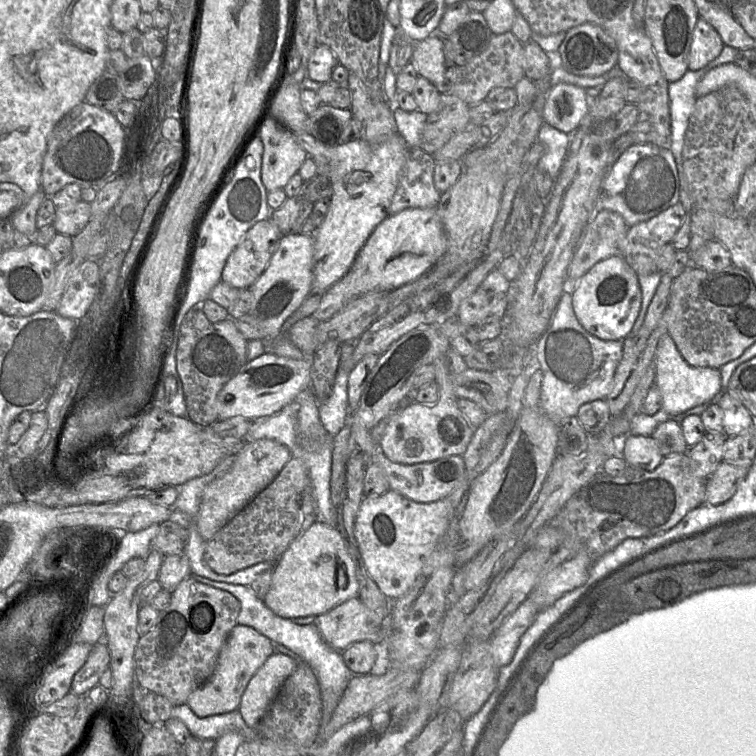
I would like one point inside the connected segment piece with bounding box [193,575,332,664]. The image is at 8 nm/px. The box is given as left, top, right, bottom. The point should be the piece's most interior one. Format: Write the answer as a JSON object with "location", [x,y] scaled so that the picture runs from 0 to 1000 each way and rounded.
{"location":[403,847]}

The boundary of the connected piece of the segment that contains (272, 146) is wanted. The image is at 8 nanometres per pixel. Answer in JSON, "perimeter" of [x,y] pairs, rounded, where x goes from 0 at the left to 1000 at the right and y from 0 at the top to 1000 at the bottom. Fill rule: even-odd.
{"perimeter":[[[362,156],[353,157],[345,168],[344,183],[349,198],[345,238],[354,254],[374,250],[384,235],[394,229],[406,210],[386,173]]]}

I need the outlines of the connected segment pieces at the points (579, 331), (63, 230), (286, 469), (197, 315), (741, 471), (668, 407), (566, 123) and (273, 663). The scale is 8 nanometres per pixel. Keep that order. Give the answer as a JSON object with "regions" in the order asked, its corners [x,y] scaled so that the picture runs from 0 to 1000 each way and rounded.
{"regions":[[[[749,368],[746,388],[730,422],[708,455],[718,495],[714,540],[739,563],[754,552],[763,550],[772,533],[800,529],[810,515],[813,491],[824,471],[823,451],[787,446],[765,426],[757,406],[757,388],[766,370]]],[[[104,266],[74,278],[69,299],[75,310],[97,313],[106,308],[120,290],[119,269]]],[[[385,603],[362,635],[274,716],[270,739],[286,758],[304,761],[344,743],[366,743],[382,722],[419,689],[407,619]]],[[[266,403],[246,415],[238,433],[233,462],[233,489],[241,507],[250,556],[271,565],[291,556],[287,544],[288,521],[328,479],[328,452],[306,421],[279,427],[269,414]]],[[[958,608],[934,635],[933,665],[950,668],[963,663],[991,623],[991,618],[976,616]]],[[[880,439],[868,459],[865,508],[876,522],[876,541],[885,548],[898,548],[939,530],[952,516],[954,495],[951,488],[911,483]]],[[[746,108],[726,118],[718,159],[734,171],[757,177],[771,164],[779,148],[775,118]]],[[[365,861],[351,874],[329,902],[316,934],[327,959],[340,966],[370,910],[392,882],[393,876],[385,868]]]]}

